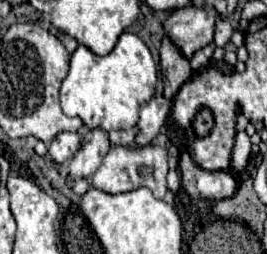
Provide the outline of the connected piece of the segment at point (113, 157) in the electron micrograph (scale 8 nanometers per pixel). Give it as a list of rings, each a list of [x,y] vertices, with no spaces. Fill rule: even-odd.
[[[155,143],[143,147],[111,147],[101,167],[93,175],[93,187],[107,193],[127,193],[139,187],[149,187],[157,199],[167,193],[167,149]]]

